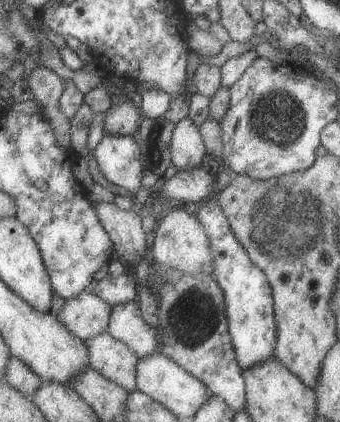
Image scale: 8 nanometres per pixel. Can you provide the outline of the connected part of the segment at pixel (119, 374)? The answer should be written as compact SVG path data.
M109 332L102 333L86 342L89 346L89 351L91 352L91 367L93 369L101 372L111 381L117 382L123 387L126 387L130 392L138 390L139 376L137 373L139 372L139 362L141 361L141 358L128 346L128 344L123 340L118 340Z

